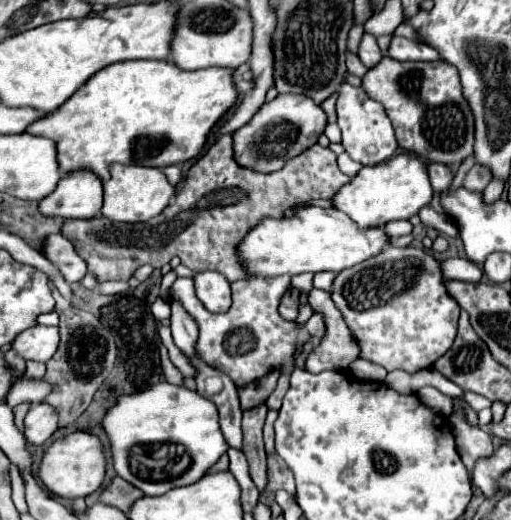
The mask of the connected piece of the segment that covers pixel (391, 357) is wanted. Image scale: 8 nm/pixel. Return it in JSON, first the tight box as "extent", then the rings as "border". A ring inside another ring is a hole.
{"extent":[331,247,461,373],"border":[[[387,247],[383,255],[375,255],[375,259],[359,263],[359,267],[349,267],[347,271],[341,271],[333,281],[331,299],[335,301],[351,333],[355,335],[361,347],[361,359],[377,363],[387,371],[403,369],[413,373],[417,369],[431,367],[435,359],[439,359],[451,347],[457,333],[457,319],[461,307],[447,293],[445,279],[441,275],[441,261],[435,259],[431,251],[425,251],[421,247]]]}

